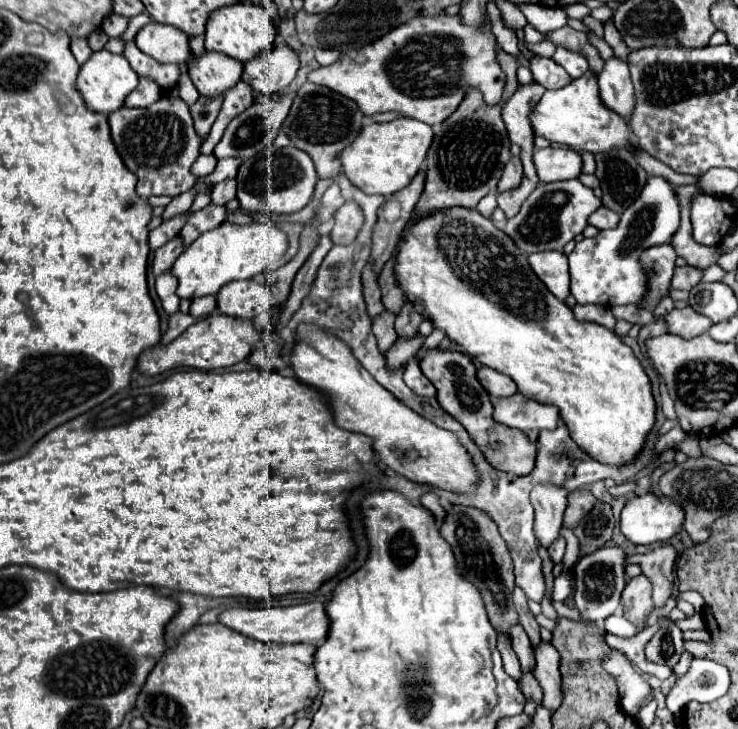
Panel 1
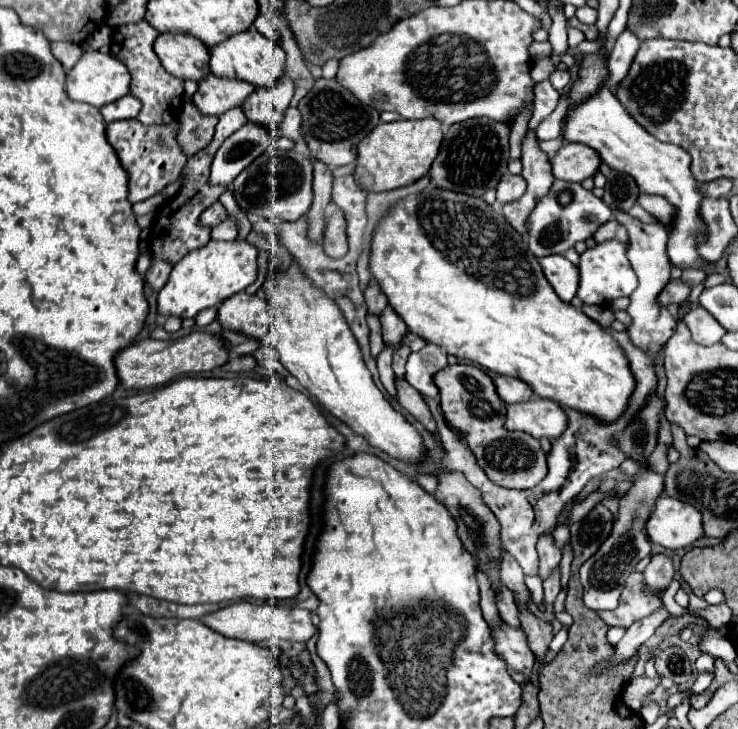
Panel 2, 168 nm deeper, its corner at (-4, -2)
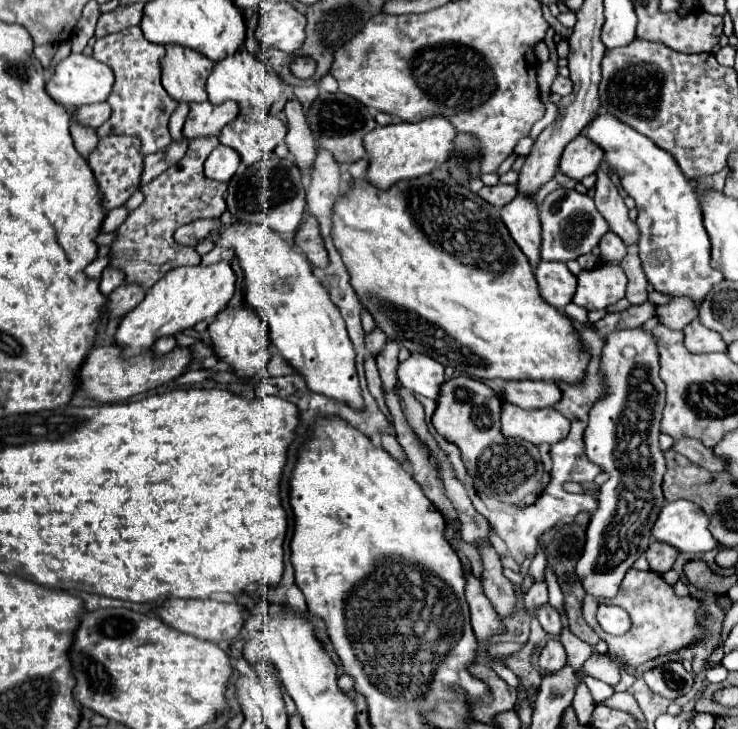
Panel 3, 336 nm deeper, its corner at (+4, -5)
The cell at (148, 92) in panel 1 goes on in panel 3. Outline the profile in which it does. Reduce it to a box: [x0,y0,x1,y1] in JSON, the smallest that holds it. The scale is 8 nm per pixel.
[73,102,111,128]

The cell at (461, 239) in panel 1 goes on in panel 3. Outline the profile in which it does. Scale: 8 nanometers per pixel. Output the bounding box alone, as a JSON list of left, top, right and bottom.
[331,176,587,382]

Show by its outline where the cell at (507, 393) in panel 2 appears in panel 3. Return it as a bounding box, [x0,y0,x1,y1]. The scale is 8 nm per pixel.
[503,380,561,408]

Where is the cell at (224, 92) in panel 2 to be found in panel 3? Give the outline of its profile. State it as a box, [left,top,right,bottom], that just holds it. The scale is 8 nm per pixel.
[183,102,239,140]

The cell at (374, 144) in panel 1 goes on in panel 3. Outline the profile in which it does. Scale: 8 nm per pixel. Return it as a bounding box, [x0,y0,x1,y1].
[365,116,457,188]

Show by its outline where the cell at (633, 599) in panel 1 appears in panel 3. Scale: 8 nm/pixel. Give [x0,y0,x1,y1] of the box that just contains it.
[645,540,679,574]

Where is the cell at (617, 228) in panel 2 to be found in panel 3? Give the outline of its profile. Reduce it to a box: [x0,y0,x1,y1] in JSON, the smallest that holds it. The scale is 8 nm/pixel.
[599,232,627,260]

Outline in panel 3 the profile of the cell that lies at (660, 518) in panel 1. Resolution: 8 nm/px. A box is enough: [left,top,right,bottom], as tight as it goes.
[653,500,717,554]

